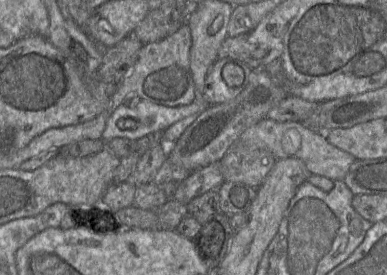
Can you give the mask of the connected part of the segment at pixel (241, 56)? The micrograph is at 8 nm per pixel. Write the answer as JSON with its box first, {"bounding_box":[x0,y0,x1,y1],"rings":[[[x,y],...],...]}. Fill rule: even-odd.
{"bounding_box":[217,34,265,70],"rings":[[[248,34],[235,37],[227,36],[222,42],[217,58],[232,58],[247,64],[252,70],[262,69],[265,50],[258,44],[252,43]]]}

